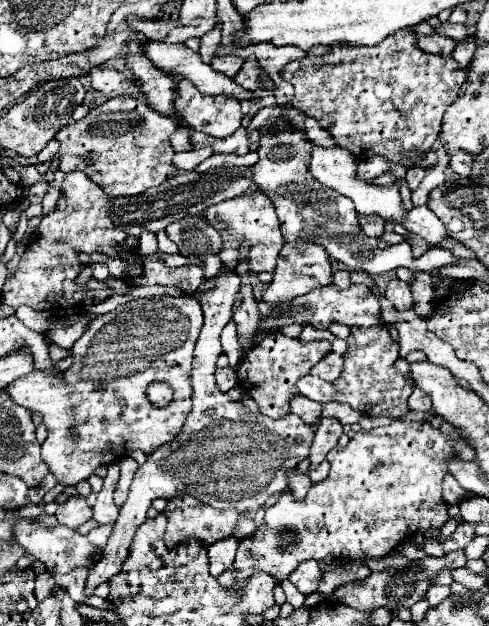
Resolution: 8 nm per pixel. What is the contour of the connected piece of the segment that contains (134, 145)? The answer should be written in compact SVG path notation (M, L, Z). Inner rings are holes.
M109 99L107 103L93 107L81 121L65 125L57 131L55 139L61 143L59 169L63 173L83 171L109 197L139 195L149 187L163 183L165 177L177 171L169 163L175 153L169 145L169 135L177 127L175 123L175 119L159 115L139 99ZM87 153L93 153L93 165L85 163Z

